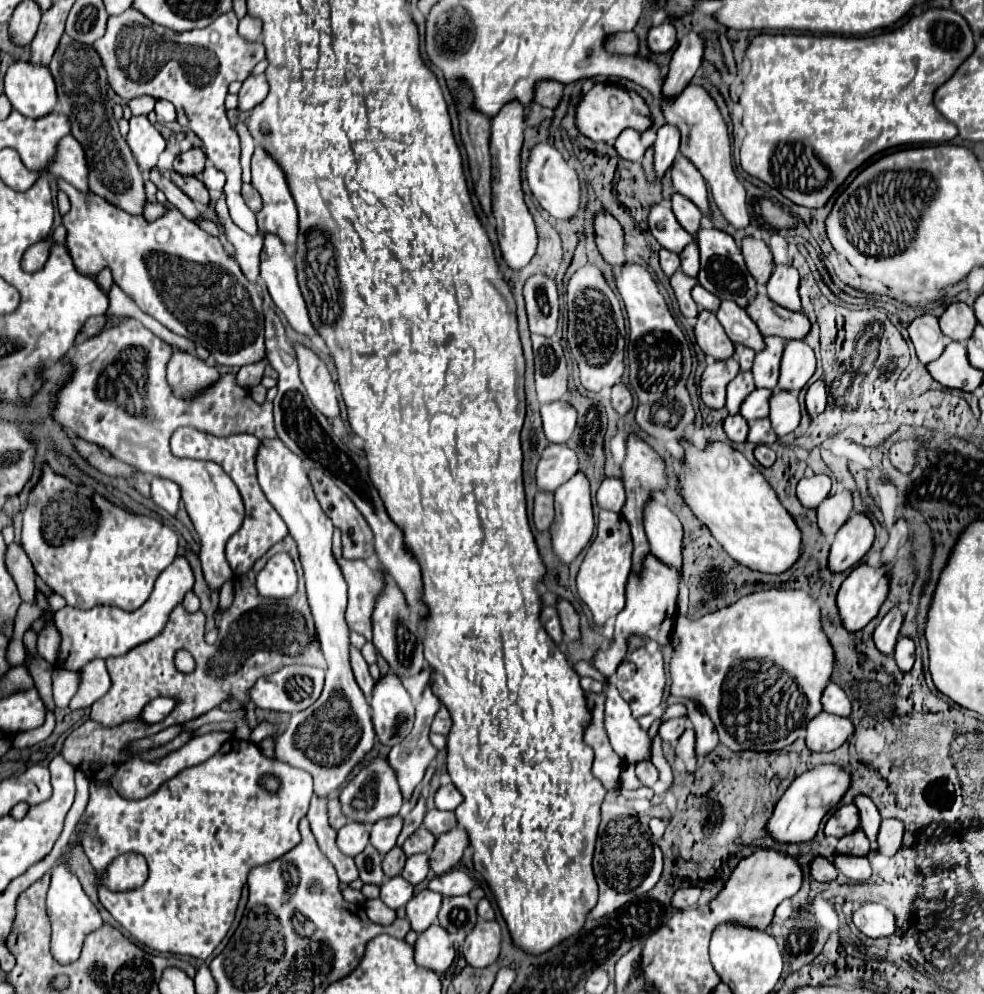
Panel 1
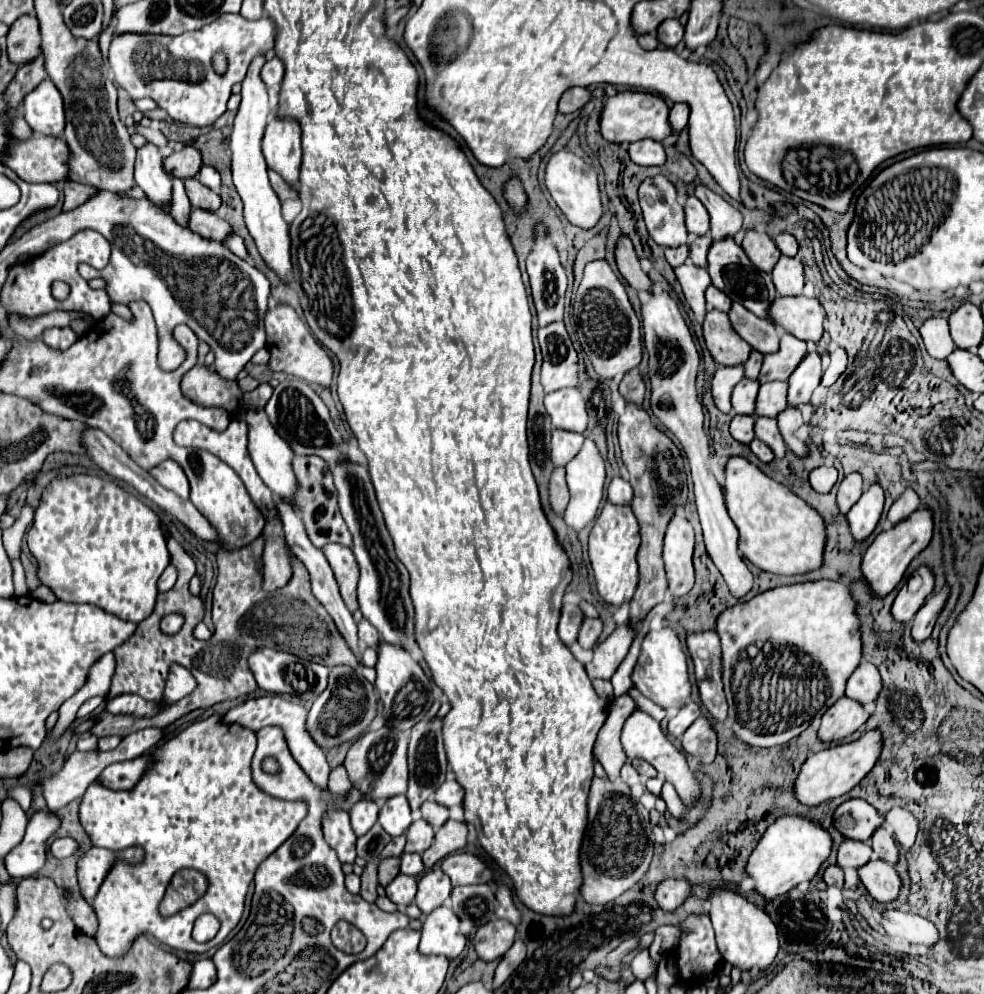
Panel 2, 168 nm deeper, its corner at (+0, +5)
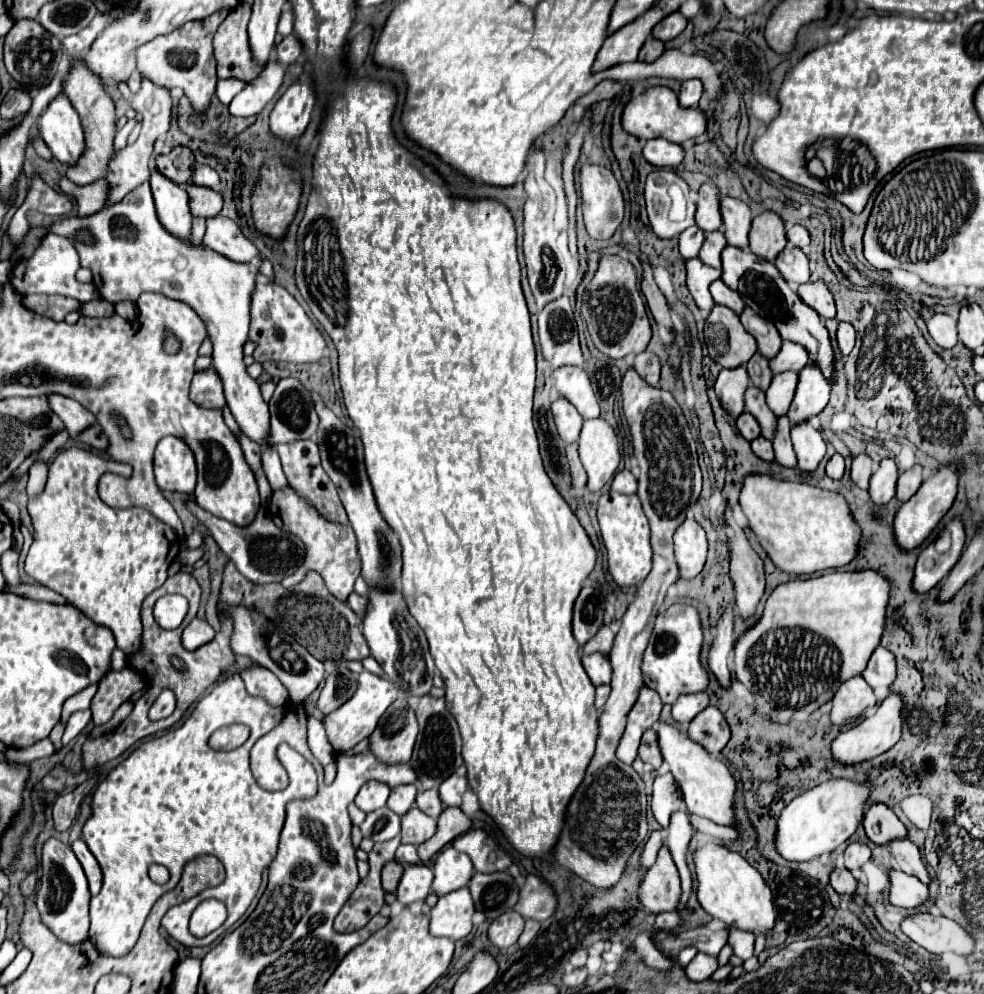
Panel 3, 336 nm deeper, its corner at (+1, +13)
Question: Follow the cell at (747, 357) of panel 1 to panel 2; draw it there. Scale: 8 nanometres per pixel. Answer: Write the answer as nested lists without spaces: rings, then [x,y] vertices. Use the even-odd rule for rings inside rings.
[[[752,349],[748,361],[744,363],[744,375],[748,379],[756,379],[758,377],[758,371],[760,371],[760,365],[762,365],[762,353],[758,353],[758,351]]]

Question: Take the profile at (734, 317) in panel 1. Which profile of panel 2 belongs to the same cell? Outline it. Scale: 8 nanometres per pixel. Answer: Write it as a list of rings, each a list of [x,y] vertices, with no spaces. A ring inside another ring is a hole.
[[[732,303],[728,311],[730,323],[734,331],[756,351],[760,353],[774,353],[778,349],[778,331],[768,319],[756,317],[754,313],[746,311],[740,303]]]

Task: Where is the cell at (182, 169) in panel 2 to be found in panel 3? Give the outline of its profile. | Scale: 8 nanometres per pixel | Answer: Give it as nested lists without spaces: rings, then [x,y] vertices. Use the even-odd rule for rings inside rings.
[[[175,147],[171,153],[159,155],[155,159],[157,171],[177,185],[189,181],[189,177],[193,175],[193,163],[195,163],[193,153],[187,147]]]

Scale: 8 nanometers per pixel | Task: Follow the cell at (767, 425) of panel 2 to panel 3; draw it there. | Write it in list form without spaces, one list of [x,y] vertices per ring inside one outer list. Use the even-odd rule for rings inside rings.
[[[783,415],[781,417],[781,429],[777,429],[777,441],[773,441],[775,461],[783,467],[797,467],[797,457],[795,457],[795,451],[793,451],[789,431],[791,431],[789,419]]]

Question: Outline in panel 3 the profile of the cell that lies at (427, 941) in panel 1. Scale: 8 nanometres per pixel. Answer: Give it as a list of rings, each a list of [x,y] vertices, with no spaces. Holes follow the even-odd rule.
[[[467,887],[457,889],[449,895],[439,897],[437,905],[431,909],[429,931],[435,937],[449,937],[459,941],[471,933],[471,917],[475,913],[473,897]]]

